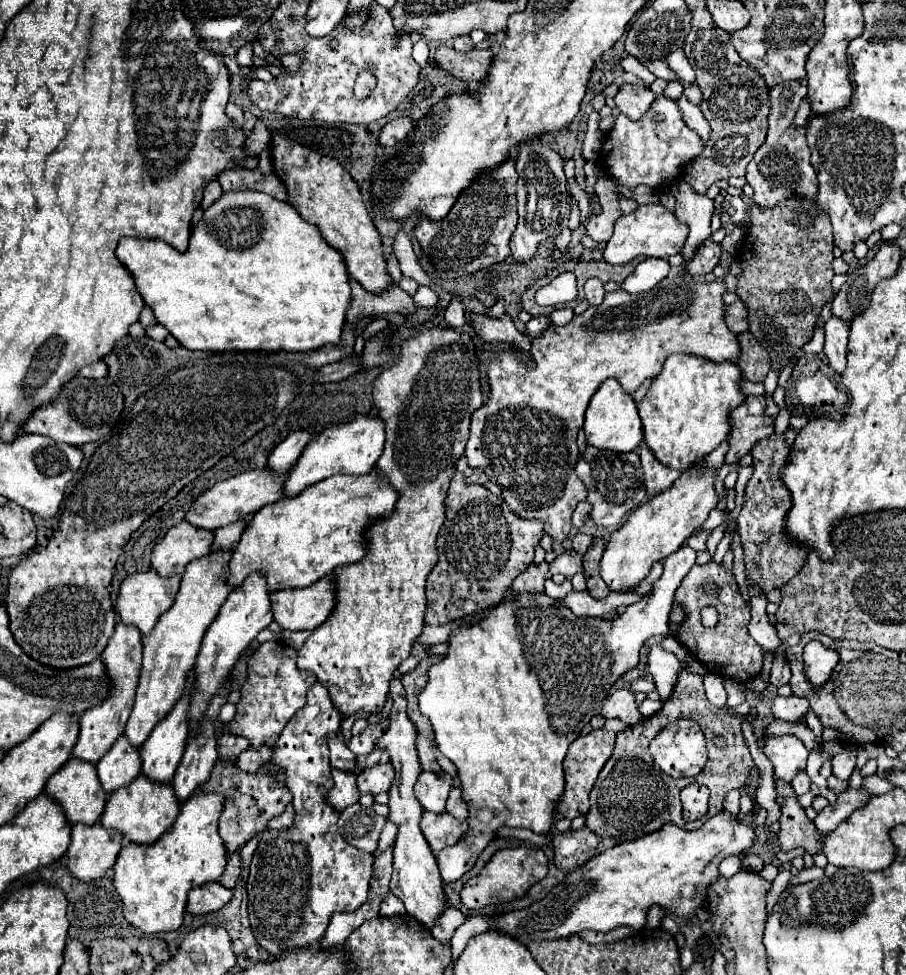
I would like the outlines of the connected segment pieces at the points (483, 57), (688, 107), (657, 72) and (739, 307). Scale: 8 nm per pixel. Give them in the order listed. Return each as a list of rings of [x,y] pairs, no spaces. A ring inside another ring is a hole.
[[[442,44],[436,50],[434,58],[436,58],[436,64],[440,68],[448,70],[456,78],[466,80],[466,82],[480,82],[488,74],[494,52],[492,50],[472,50],[472,52],[460,54],[454,48]]]
[[[682,96],[682,98],[678,100],[678,104],[680,104],[680,110],[682,110],[682,114],[684,114],[684,122],[688,124],[688,128],[692,128],[692,130],[700,136],[702,144],[706,146],[708,140],[710,140],[710,132],[712,132],[708,120],[706,120],[704,114],[700,112],[700,108],[696,108],[694,104],[688,104],[686,96]]]
[[[640,60],[642,66],[646,66],[656,78],[664,78],[664,80],[678,80],[676,74],[662,62],[662,60]]]
[[[742,300],[726,306],[726,324],[736,334],[748,332],[748,308],[742,304]]]

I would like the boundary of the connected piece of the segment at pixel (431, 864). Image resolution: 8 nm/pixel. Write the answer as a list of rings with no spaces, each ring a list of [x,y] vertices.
[[[400,680],[390,682],[390,698],[394,700],[392,710],[388,714],[390,724],[382,732],[382,736],[374,742],[376,750],[386,750],[390,754],[390,764],[394,766],[394,772],[396,772],[394,782],[388,790],[388,794],[390,794],[388,822],[394,822],[398,826],[398,834],[396,834],[396,842],[394,842],[393,872],[389,887],[390,892],[404,902],[406,912],[410,916],[414,916],[416,920],[420,920],[426,926],[432,926],[436,922],[436,916],[440,916],[440,912],[444,910],[446,898],[444,898],[436,858],[420,832],[420,820],[422,820],[424,808],[412,792],[412,788],[422,772],[418,752],[416,752],[416,732],[418,730],[416,730],[416,724],[412,724],[412,720],[406,714],[406,692],[404,692],[404,686]]]

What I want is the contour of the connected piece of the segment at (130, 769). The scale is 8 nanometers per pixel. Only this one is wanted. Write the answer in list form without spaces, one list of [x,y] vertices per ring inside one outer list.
[[[120,738],[100,760],[96,770],[104,792],[112,794],[118,788],[126,788],[140,774],[140,754],[132,752],[132,748],[128,748],[128,742]]]

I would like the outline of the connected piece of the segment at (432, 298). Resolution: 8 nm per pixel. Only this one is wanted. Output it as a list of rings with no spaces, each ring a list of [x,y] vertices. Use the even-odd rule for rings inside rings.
[[[418,286],[418,290],[416,290],[416,294],[412,296],[412,300],[414,300],[416,308],[432,308],[432,306],[436,306],[438,296],[436,296],[436,292],[430,290],[428,286]]]

